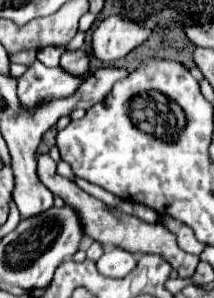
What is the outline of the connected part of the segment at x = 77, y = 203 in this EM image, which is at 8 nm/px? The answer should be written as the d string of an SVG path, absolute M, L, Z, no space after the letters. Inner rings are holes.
M40 155L38 157L38 177L40 177L40 181L44 181L44 185L54 195L58 195L60 199L64 199L64 203L78 213L78 219L82 221L82 231L86 235L90 235L94 241L102 243L104 247L120 247L120 249L126 249L130 253L152 253L152 255L160 255L162 259L166 259L172 265L172 269L178 271L178 277L190 279L194 275L196 265L198 265L198 257L196 255L190 255L190 253L184 253L178 247L176 237L164 225L160 225L160 223L150 225L150 223L144 223L138 217L126 215L126 213L122 213L118 209L110 209L100 199L96 199L96 197L88 195L86 191L82 191L74 181L58 175L56 173L56 161L52 161L50 155Z

